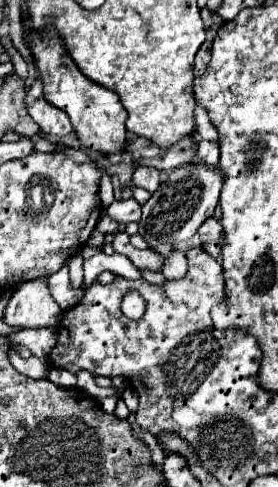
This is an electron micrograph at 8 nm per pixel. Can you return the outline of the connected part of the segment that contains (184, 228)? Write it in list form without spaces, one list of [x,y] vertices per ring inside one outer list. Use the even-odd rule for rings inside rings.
[[[190,164],[174,168],[168,174],[168,180],[160,184],[160,188],[150,196],[150,200],[142,206],[142,218],[138,234],[148,242],[148,246],[158,244],[178,244],[190,240],[206,218],[214,214],[214,208],[220,198],[220,190],[224,184],[226,172],[220,166],[206,164]]]

